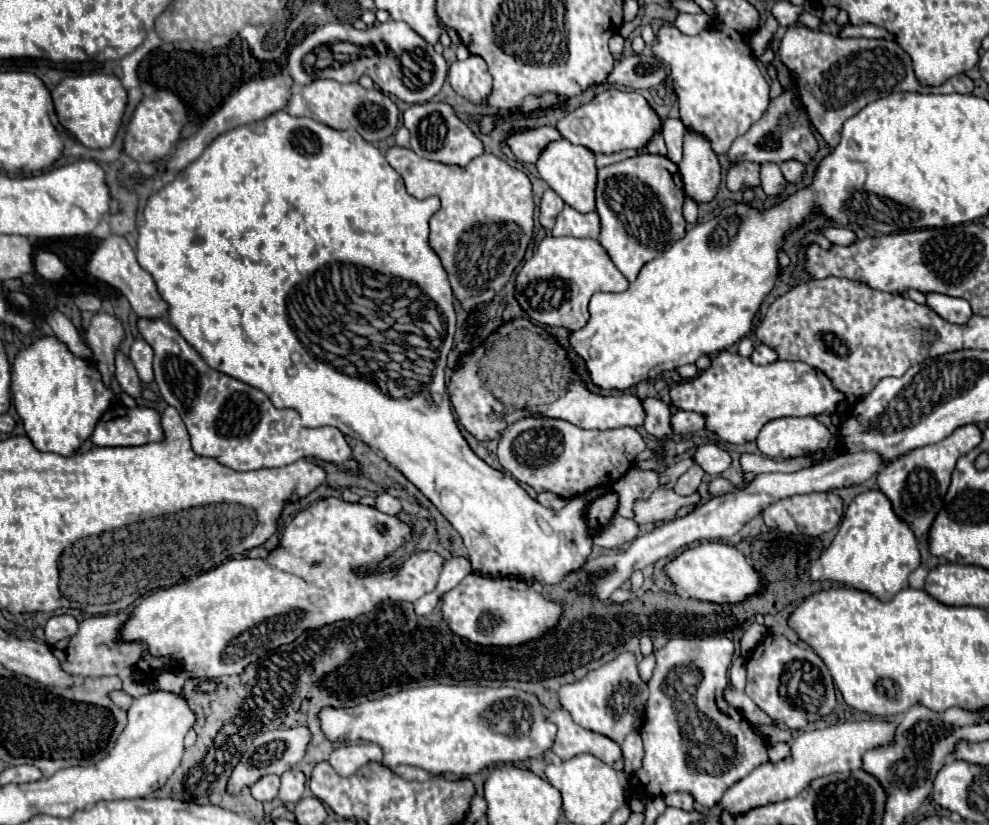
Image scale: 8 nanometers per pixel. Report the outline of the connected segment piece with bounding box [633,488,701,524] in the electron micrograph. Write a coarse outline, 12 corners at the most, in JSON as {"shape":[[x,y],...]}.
{"shape":[[657,488],[637,500],[637,524],[673,520],[679,508],[697,506],[697,492],[679,496]]}

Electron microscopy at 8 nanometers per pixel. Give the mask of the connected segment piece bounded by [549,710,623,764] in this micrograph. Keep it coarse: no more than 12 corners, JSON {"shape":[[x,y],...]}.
{"shape":[[565,710],[559,728],[553,752],[561,760],[593,754],[605,764],[623,756],[609,736],[581,728]]}

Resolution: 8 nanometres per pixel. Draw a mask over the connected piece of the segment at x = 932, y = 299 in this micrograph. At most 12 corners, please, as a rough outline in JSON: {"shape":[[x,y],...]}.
{"shape":[[927,294],[927,306],[953,324],[973,312],[967,300]]}

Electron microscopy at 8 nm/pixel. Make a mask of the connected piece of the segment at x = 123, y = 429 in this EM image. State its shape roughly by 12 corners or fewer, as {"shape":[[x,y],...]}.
{"shape":[[113,404],[99,420],[95,446],[161,442],[151,408]]}

